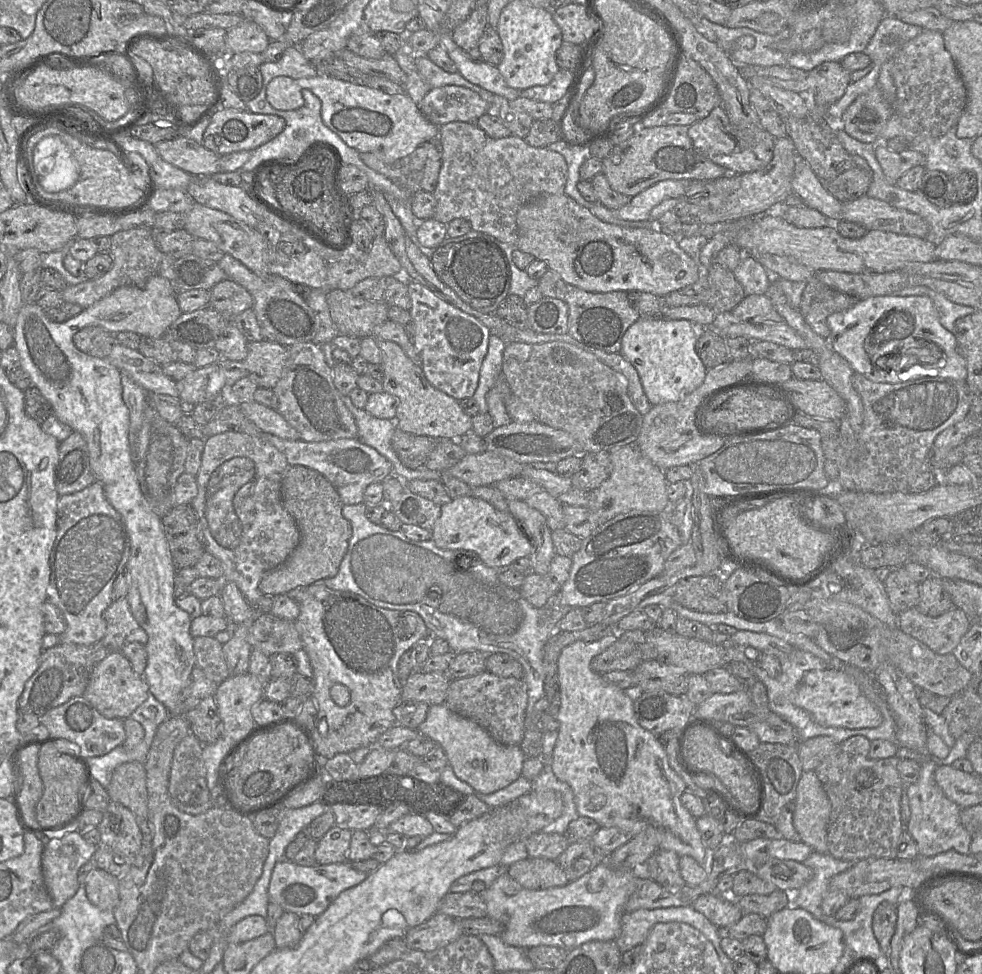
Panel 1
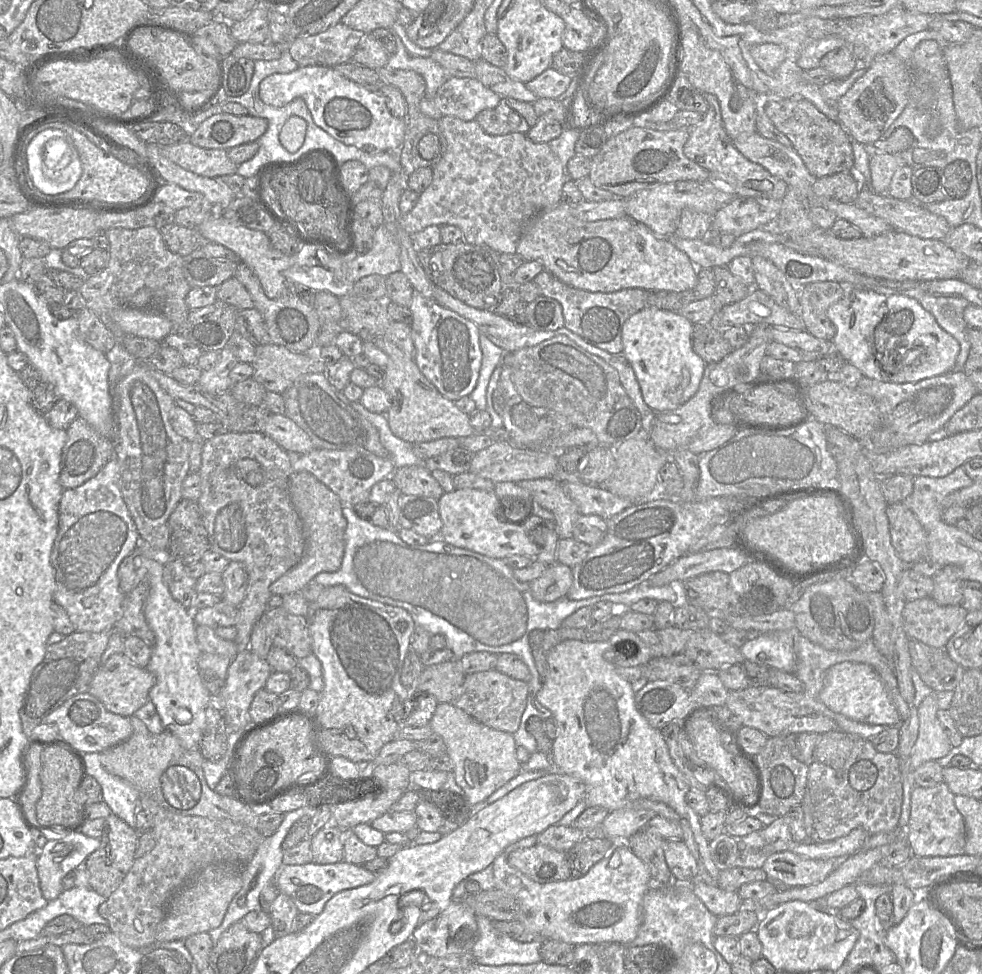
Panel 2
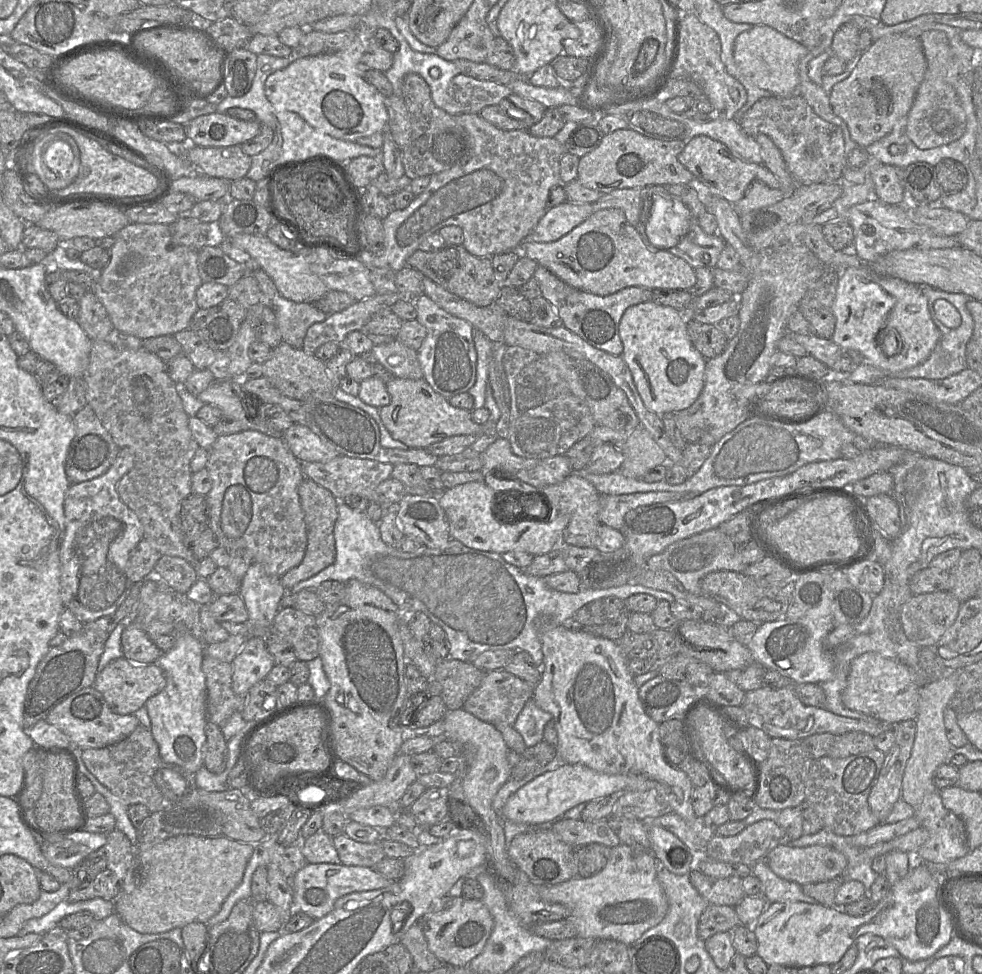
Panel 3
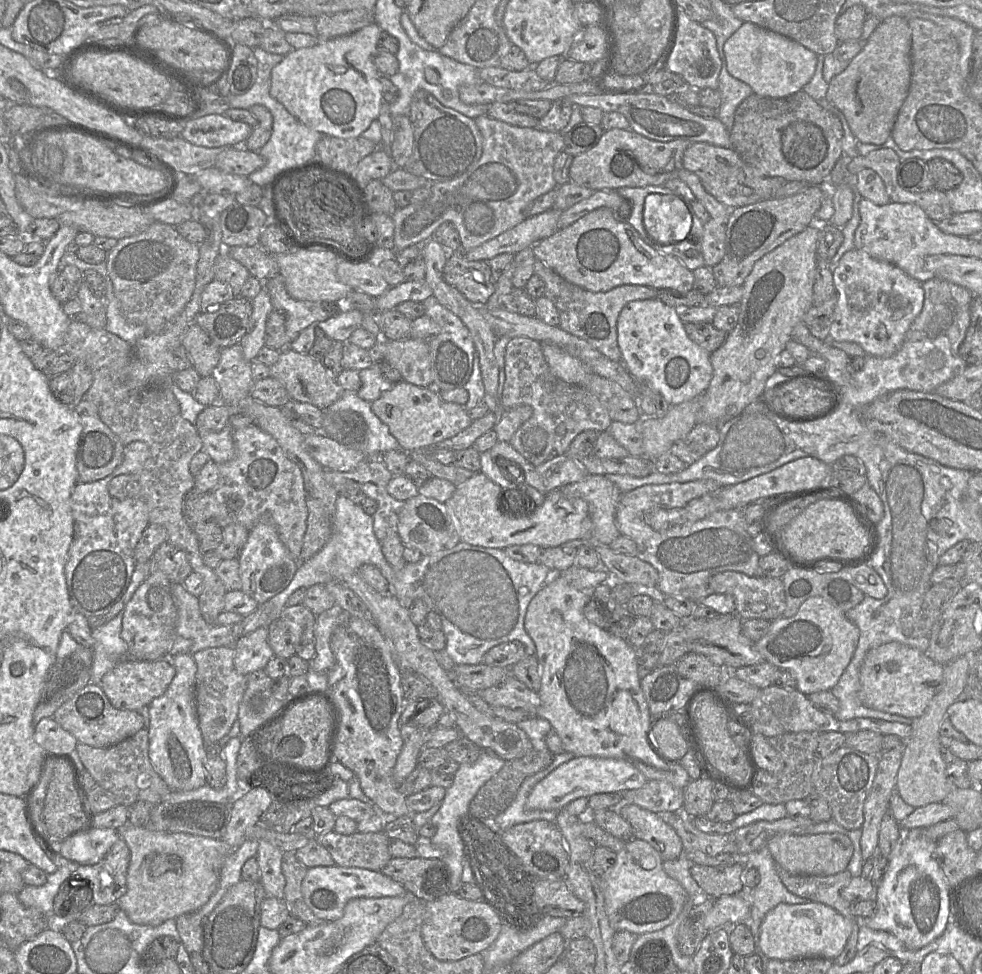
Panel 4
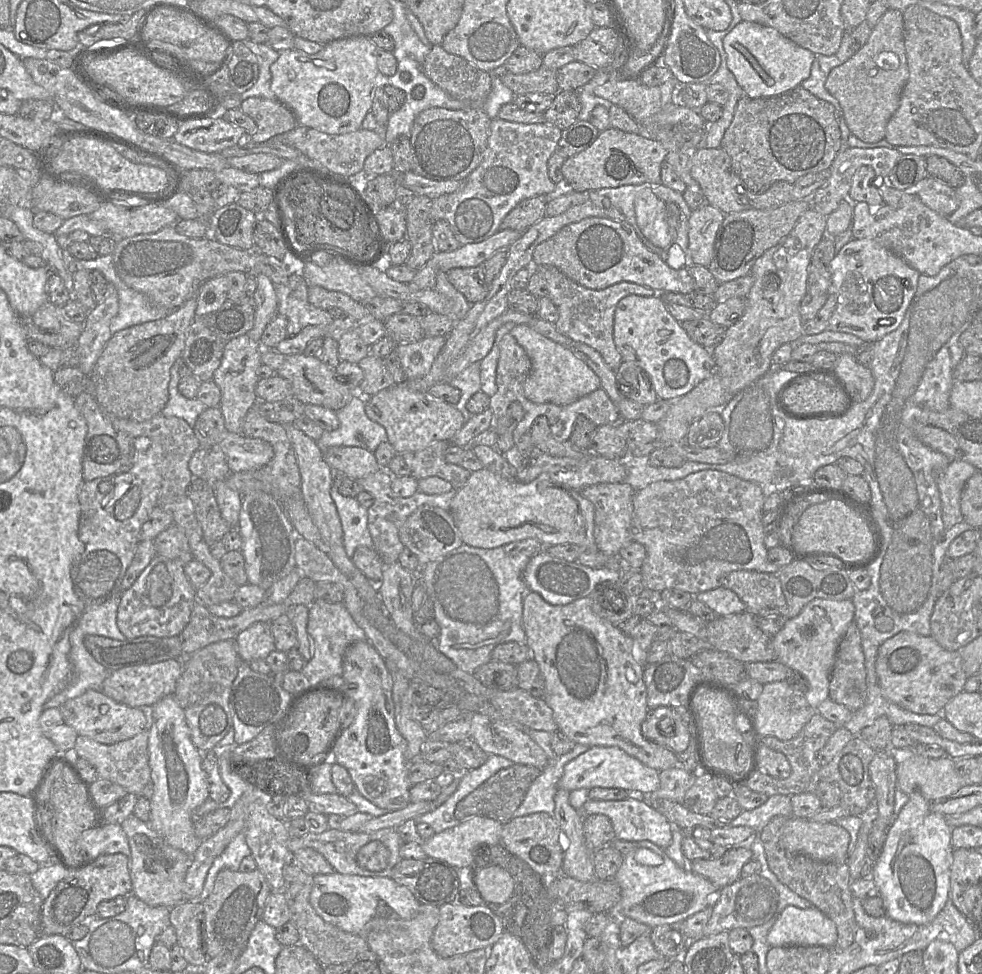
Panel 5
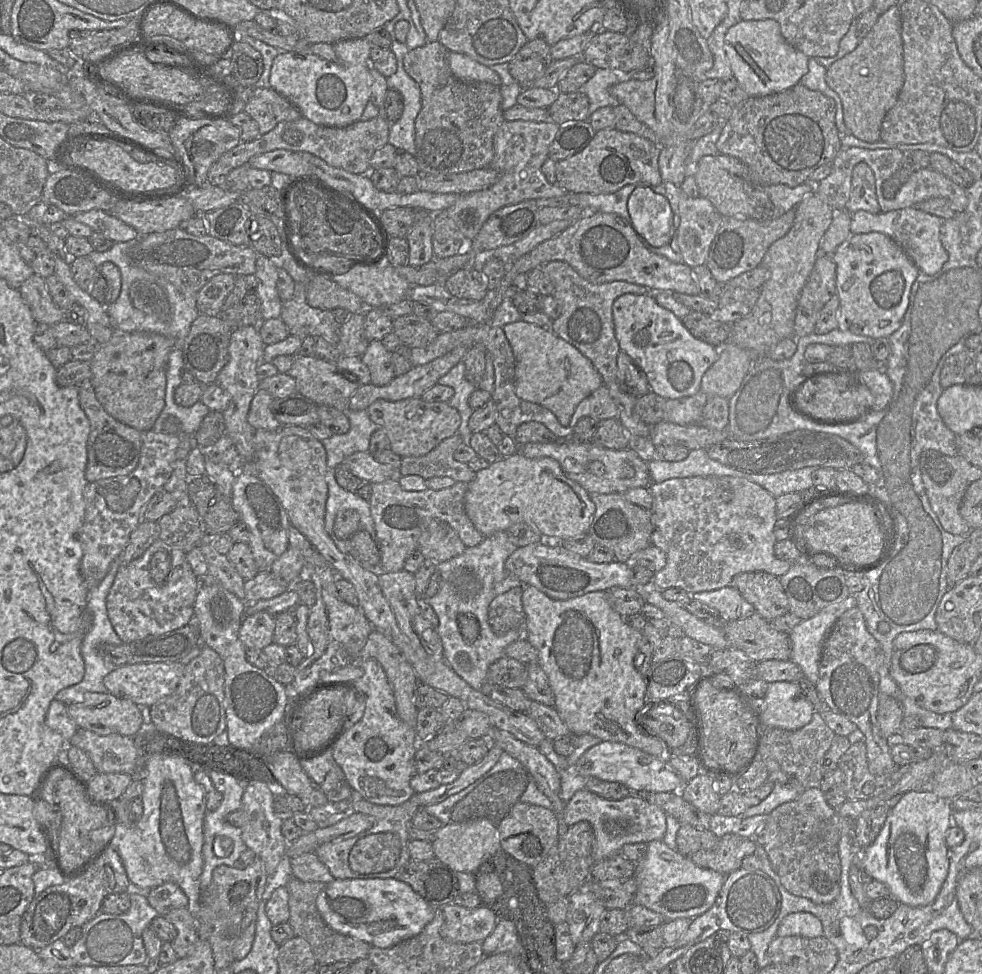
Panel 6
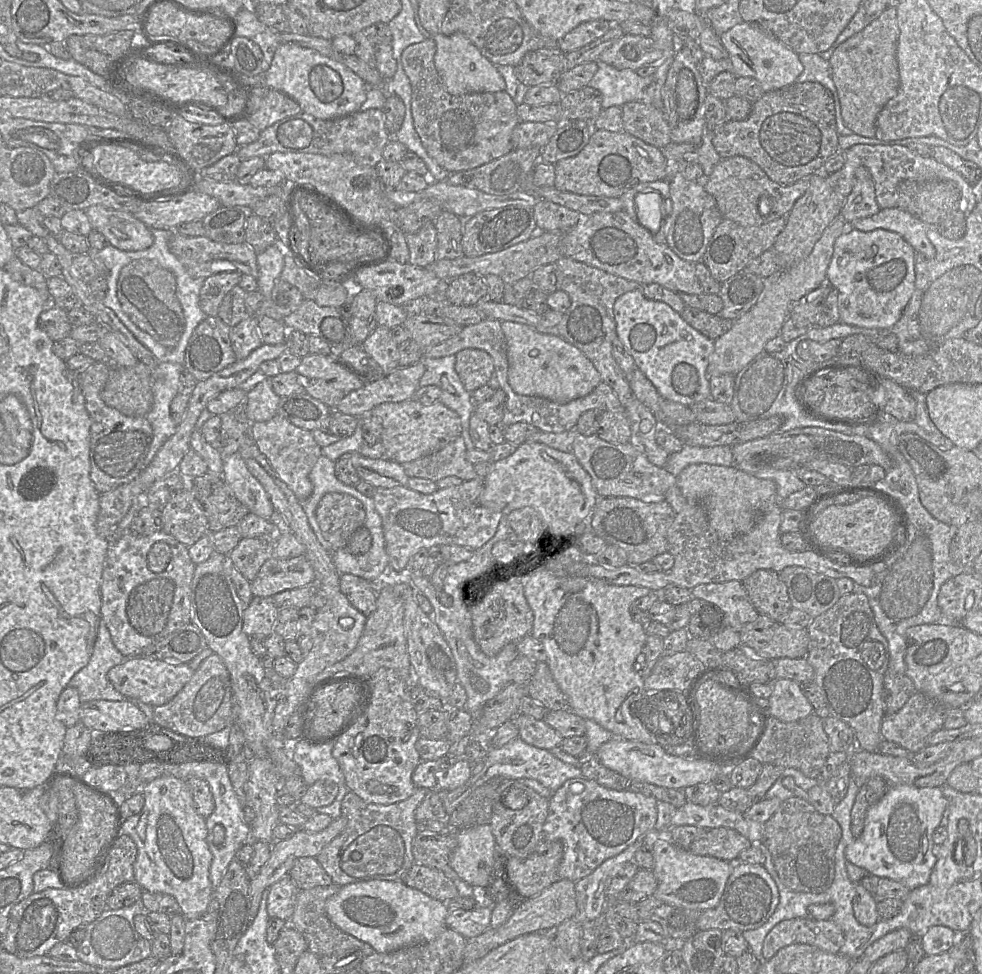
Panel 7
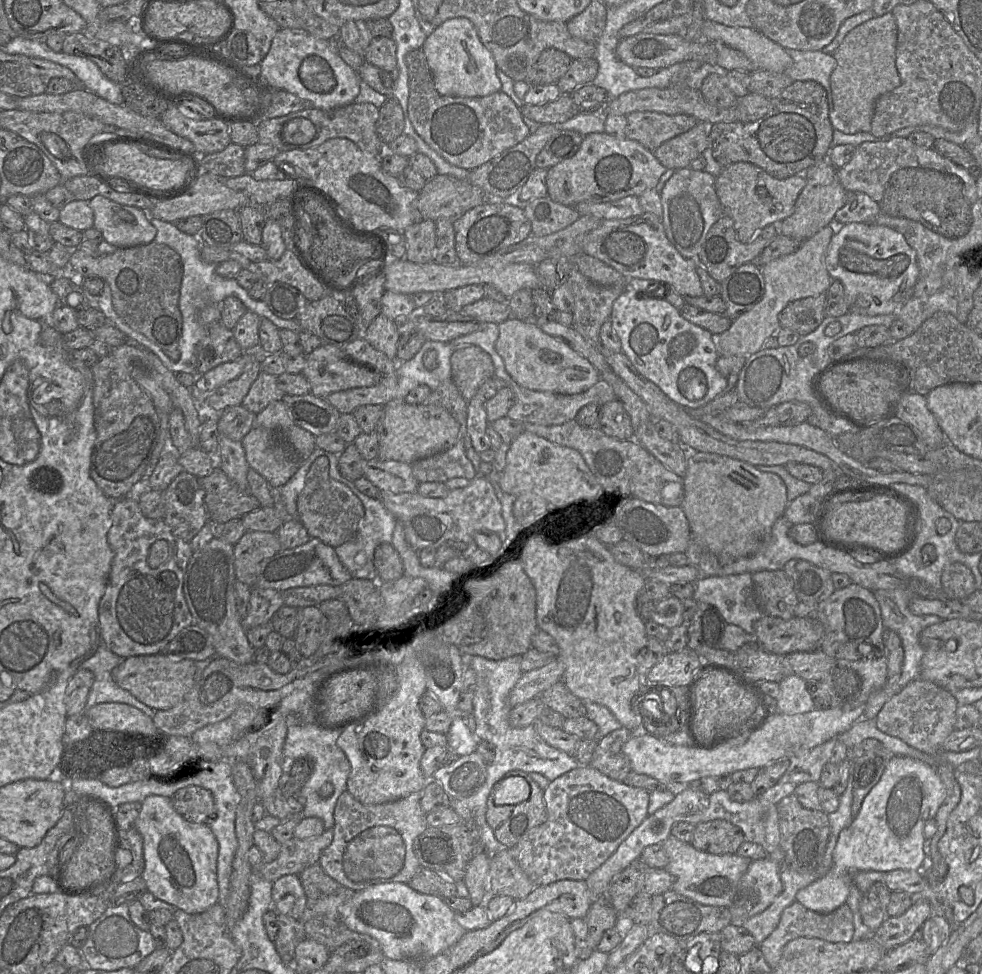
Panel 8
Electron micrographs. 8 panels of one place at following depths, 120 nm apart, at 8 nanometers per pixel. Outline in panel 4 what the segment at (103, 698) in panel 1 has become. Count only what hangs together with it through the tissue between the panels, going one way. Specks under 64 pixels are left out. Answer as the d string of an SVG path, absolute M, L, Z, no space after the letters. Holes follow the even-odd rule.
M162 657L157 660L127 659L118 662L109 670L101 678L99 686L115 708L137 710L143 706L148 706L154 698L162 696L175 674L176 669L169 657Z

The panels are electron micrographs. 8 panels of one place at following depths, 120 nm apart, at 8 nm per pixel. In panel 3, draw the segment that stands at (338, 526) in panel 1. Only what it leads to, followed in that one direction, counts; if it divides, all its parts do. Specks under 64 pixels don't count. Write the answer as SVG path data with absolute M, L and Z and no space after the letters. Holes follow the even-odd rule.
M306 477L298 487L298 494L307 527L307 547L301 563L280 578L280 583L286 590L318 574L333 564L336 557L334 526L338 517L338 503L340 501L329 490Z

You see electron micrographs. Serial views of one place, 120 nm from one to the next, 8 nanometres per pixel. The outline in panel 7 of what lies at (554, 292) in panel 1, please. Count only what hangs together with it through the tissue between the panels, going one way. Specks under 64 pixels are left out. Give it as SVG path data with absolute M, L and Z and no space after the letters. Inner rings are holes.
M561 257L556 264L562 274L560 290L566 292L571 300L569 309L557 325L559 336L577 347L592 362L601 381L612 388L622 407L625 407L634 396L612 355L612 343L617 337L613 307L618 297L640 289L641 285L567 257Z

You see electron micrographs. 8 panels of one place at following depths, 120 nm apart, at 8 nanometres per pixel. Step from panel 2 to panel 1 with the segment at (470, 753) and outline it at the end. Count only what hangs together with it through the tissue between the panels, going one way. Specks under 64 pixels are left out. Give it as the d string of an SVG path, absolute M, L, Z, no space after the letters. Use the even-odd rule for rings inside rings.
M445 704L430 705L427 717L418 731L444 748L456 776L469 784L476 793L493 793L522 775L526 756L520 746L506 746L496 742L480 725L453 712Z

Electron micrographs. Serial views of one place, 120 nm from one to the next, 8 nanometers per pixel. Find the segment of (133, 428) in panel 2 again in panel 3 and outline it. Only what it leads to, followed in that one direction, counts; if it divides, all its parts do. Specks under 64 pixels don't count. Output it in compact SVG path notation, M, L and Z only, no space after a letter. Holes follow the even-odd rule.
M107 340L92 341L89 364L83 376L86 383L87 405L95 412L102 425L120 448L130 448L134 454L133 468L117 483L120 499L139 518L146 539L161 555L180 557L196 566L197 560L185 544L180 509L182 501L191 493L190 463L199 445L189 429L189 416L183 409L177 384L166 371L158 356L141 347L137 350L119 349Z

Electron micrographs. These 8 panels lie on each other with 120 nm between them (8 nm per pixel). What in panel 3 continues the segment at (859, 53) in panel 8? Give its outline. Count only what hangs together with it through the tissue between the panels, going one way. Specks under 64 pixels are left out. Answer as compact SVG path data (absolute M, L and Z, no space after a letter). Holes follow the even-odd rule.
M891 34L873 41L869 49L860 53L850 76L836 83L829 100L834 113L846 123L851 139L858 147L867 147L890 133L897 121L907 116L917 90L927 70L927 62L920 39L904 34Z

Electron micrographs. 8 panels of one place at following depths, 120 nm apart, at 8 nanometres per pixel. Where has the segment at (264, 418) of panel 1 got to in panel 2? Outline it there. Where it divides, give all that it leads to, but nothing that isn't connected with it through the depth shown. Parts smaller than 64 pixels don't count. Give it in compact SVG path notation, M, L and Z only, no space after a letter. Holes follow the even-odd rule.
M270 413L262 433L287 452L309 453L315 449L307 433L286 415Z

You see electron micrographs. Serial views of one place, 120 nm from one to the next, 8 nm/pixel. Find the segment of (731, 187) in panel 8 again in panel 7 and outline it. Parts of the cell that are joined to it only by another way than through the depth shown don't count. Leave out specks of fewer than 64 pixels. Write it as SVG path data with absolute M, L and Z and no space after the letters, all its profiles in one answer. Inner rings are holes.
M735 156L721 159L711 175L703 180L703 186L715 198L723 219L743 227L758 227L786 217L808 189L809 181L804 178L790 186L782 186L772 181L756 163L745 157Z

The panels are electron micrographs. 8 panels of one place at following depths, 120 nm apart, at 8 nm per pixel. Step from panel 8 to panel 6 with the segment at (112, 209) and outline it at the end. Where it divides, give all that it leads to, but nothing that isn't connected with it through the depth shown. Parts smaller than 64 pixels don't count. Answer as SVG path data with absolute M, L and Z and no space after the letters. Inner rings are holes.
M90 210L68 217L73 217L77 222L87 225L94 232L103 234L114 243L130 242L139 237L134 228L106 211Z

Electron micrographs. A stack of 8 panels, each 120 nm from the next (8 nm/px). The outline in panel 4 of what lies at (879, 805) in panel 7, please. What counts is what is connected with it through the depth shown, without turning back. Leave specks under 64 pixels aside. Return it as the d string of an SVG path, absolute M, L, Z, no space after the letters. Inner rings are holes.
M915 828L903 831L900 843L889 855L888 868L882 881L876 885L874 898L876 900L875 913L865 919L858 919L861 924L874 930L889 932L901 940L910 950L918 950L938 937L946 929L951 918L948 891L950 885L945 879L944 873L934 857L934 850L937 841L929 839L925 833L925 828Z

